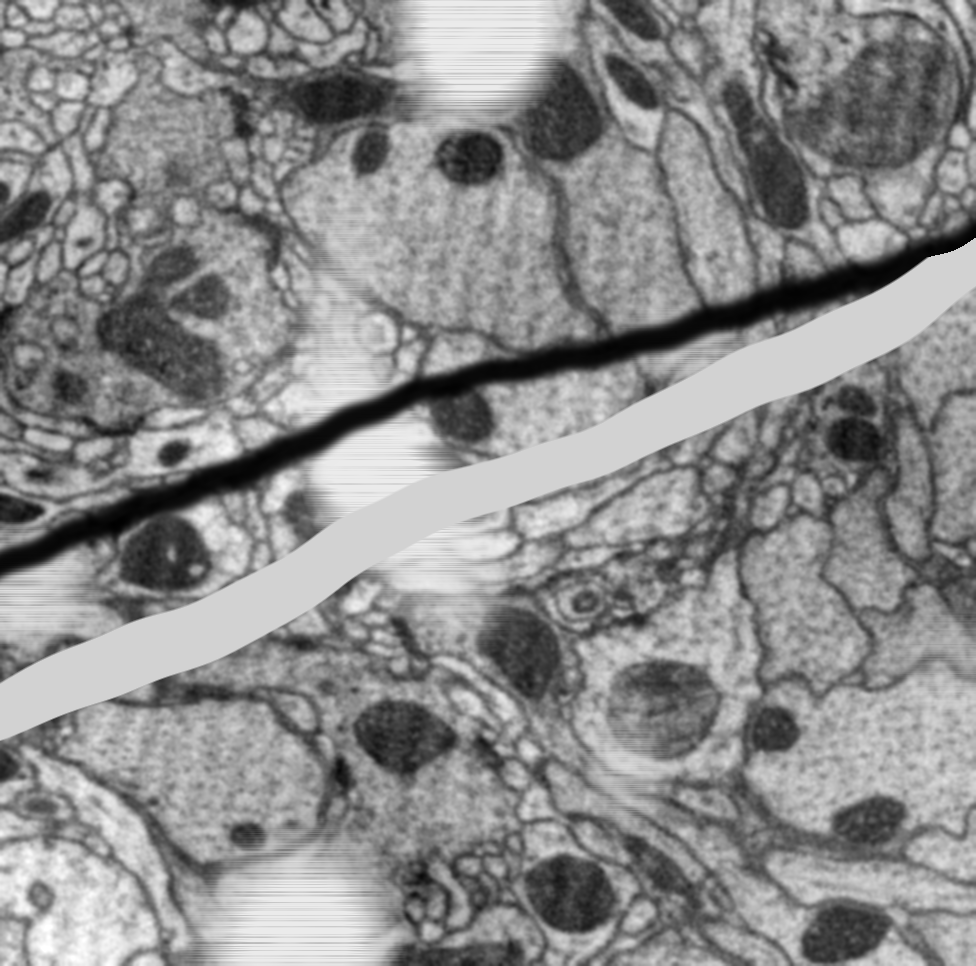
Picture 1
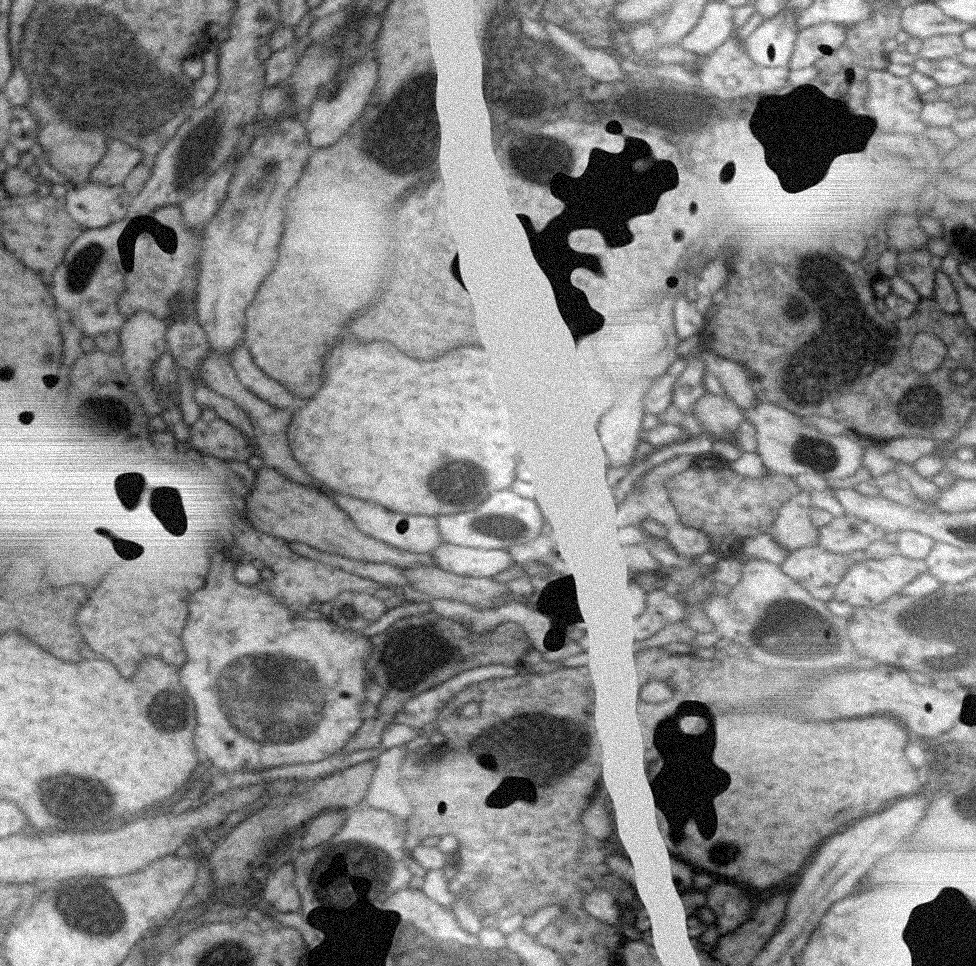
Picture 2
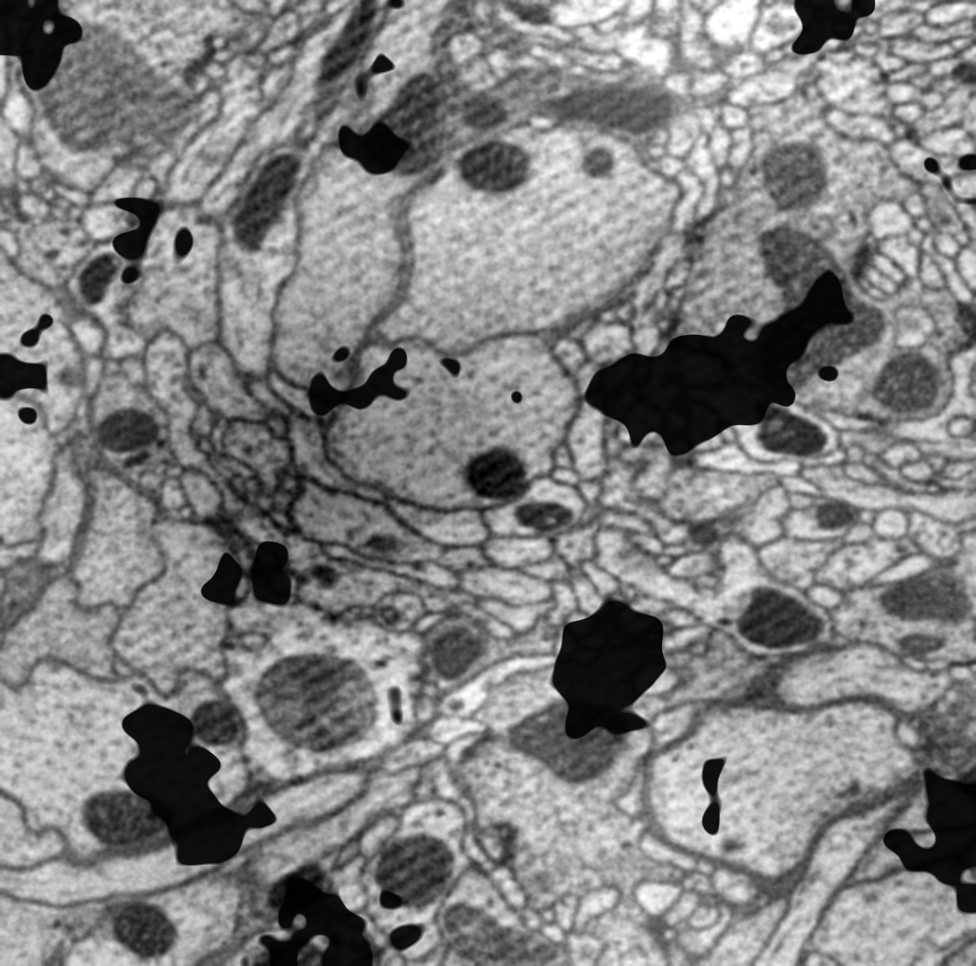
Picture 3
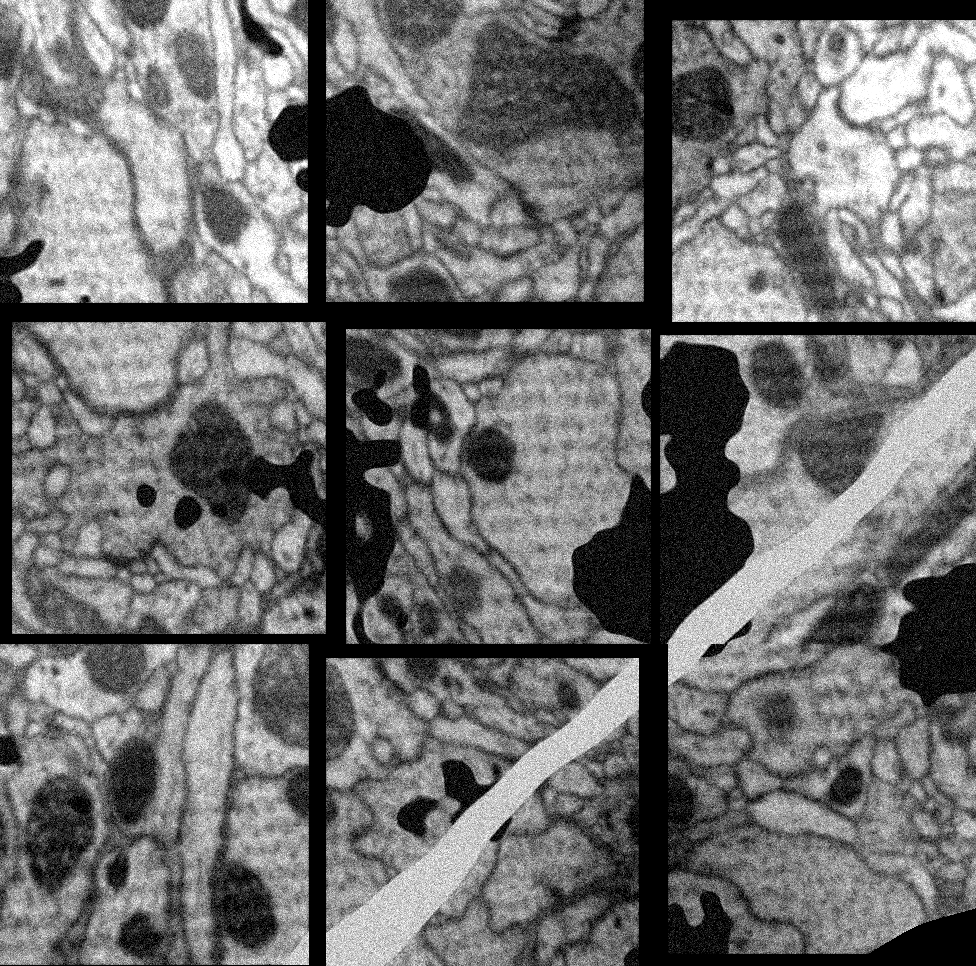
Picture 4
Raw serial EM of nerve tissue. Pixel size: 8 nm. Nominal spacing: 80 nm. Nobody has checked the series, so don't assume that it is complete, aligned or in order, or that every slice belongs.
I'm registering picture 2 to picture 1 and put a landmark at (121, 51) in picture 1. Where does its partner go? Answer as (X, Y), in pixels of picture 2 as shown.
(891, 76)

